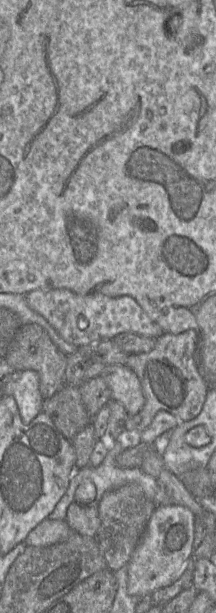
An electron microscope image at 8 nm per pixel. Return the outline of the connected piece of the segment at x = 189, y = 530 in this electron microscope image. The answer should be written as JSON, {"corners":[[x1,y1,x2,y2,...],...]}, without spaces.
{"corners":[[182,505,156,506,129,562,127,591,132,596,152,594,178,580,193,556,195,515]]}

